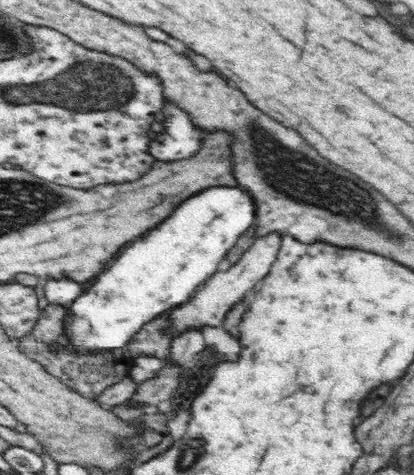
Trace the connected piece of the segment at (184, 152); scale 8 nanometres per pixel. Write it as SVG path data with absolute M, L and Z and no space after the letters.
M164 99L162 113L164 130L152 139L150 156L155 161L176 161L196 155L202 147L206 131L196 128L182 108Z

